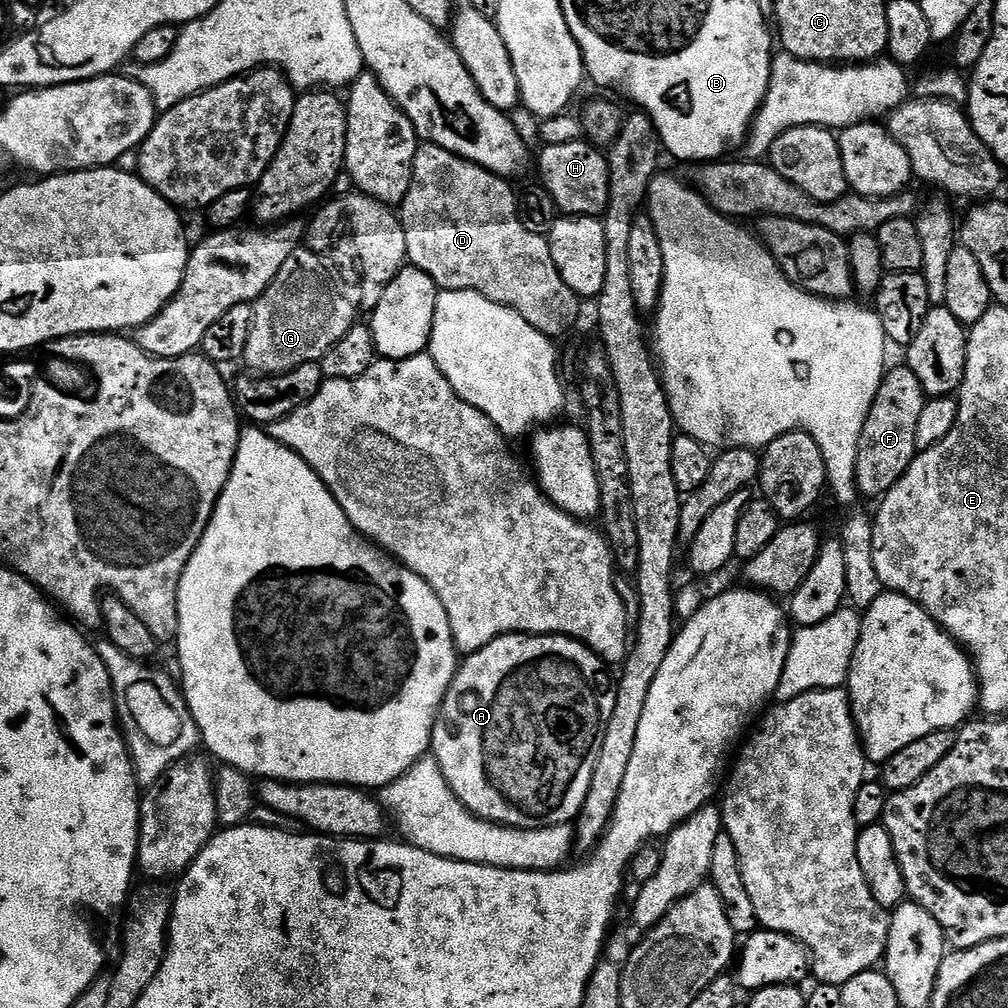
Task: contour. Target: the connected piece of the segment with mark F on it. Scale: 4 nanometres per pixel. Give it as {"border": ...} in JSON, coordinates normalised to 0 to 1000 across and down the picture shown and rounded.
{"border":[[[900,363],[882,364],[877,370],[877,378],[863,403],[859,423],[855,423],[855,435],[851,435],[851,462],[847,465],[847,484],[857,492],[876,494],[888,480],[899,470],[903,458],[907,458],[911,447],[909,432],[911,415],[919,394],[915,379],[907,372],[907,367]]]}

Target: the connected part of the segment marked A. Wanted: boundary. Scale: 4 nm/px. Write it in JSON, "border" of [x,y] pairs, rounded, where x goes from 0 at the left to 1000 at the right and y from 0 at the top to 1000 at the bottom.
{"border":[[[509,629],[507,631],[496,631],[490,637],[486,637],[478,645],[461,650],[458,658],[452,664],[452,672],[449,673],[447,681],[444,682],[442,692],[437,698],[437,707],[433,710],[433,719],[429,725],[428,749],[433,751],[435,760],[452,791],[466,804],[469,810],[476,813],[485,813],[488,817],[498,817],[502,821],[549,821],[555,817],[567,817],[572,808],[577,804],[577,796],[581,796],[581,788],[585,784],[585,772],[589,768],[589,756],[593,756],[593,744],[597,740],[597,728],[601,728],[601,716],[605,716],[605,708],[609,708],[609,692],[611,684],[608,672],[603,672],[604,664],[598,655],[587,646],[586,643],[576,639],[574,635],[566,635],[564,631],[550,631],[547,629]]]}

